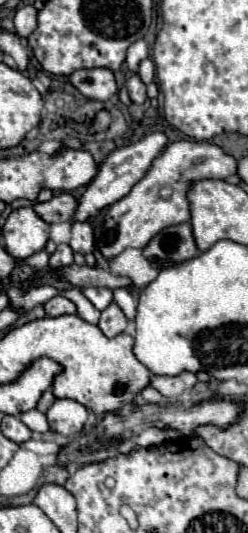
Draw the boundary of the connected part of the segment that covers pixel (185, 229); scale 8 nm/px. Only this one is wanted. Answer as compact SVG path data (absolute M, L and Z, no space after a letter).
M182 222L178 226L168 226L166 230L158 232L142 250L142 254L148 258L148 262L158 268L156 258L168 258L174 262L190 260L200 254L194 234L192 234L192 224Z

